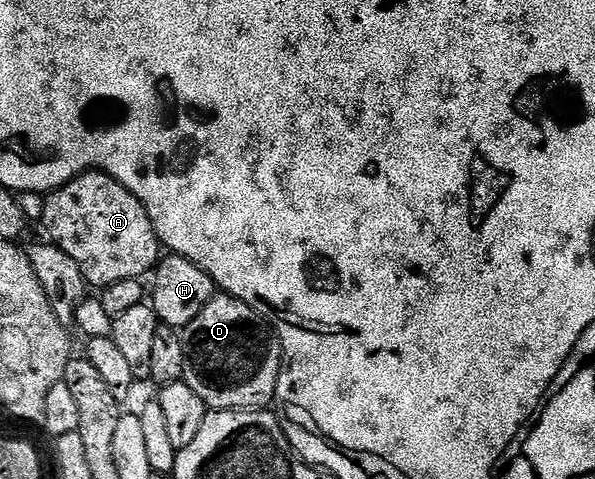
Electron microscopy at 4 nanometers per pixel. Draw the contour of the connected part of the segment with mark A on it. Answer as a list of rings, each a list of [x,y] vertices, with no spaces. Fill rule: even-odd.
[[[89,170],[46,195],[41,222],[47,225],[46,237],[77,263],[91,288],[117,284],[117,280],[142,279],[161,261],[161,243],[149,212],[129,188],[101,170]]]

